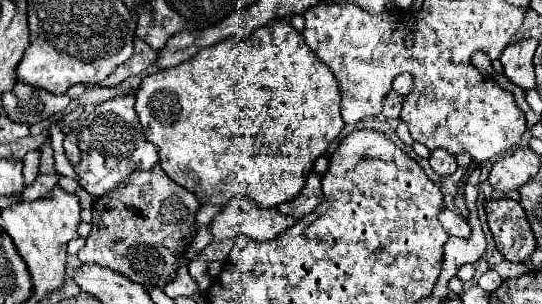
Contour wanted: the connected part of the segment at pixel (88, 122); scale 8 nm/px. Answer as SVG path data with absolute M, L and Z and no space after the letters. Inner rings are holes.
M120 95L110 101L104 101L94 107L94 111L82 119L80 123L80 139L78 147L82 149L82 159L74 167L80 175L82 187L96 197L104 197L122 183L126 183L132 175L132 171L150 171L150 167L158 165L158 147L154 143L148 143L138 115L134 111L134 95Z

